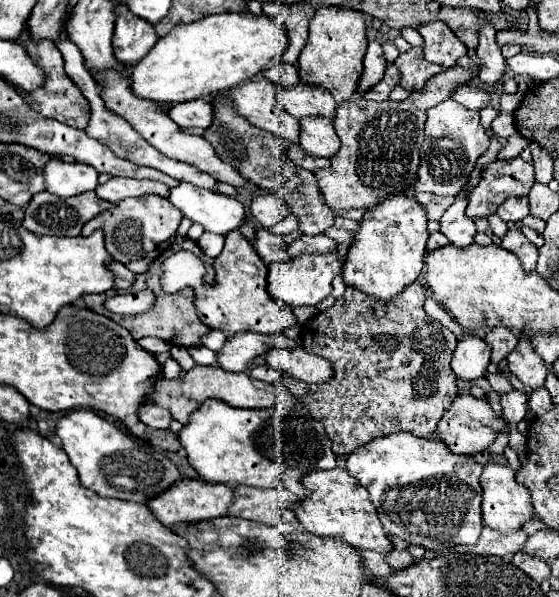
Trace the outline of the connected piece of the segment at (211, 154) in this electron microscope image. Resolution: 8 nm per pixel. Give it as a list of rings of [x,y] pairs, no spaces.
[[[90,70],[90,74],[92,74],[92,78],[96,80],[96,84],[100,86],[100,96],[102,96],[106,108],[108,108],[112,114],[124,118],[148,144],[152,144],[152,146],[154,146],[156,150],[160,150],[164,156],[174,158],[174,160],[178,160],[178,162],[186,162],[186,164],[190,164],[190,166],[194,166],[194,168],[198,168],[198,170],[202,170],[202,172],[208,172],[208,174],[214,176],[218,182],[226,182],[226,184],[232,184],[232,186],[236,186],[236,188],[256,190],[256,186],[252,186],[248,180],[244,180],[230,164],[224,164],[224,162],[216,156],[214,148],[212,148],[202,136],[184,134],[184,132],[168,118],[168,114],[166,114],[156,102],[134,96],[134,94],[130,92],[130,80],[128,80],[126,76],[122,76],[122,74],[116,72],[116,70],[102,70],[102,72],[92,72],[92,70]]]

